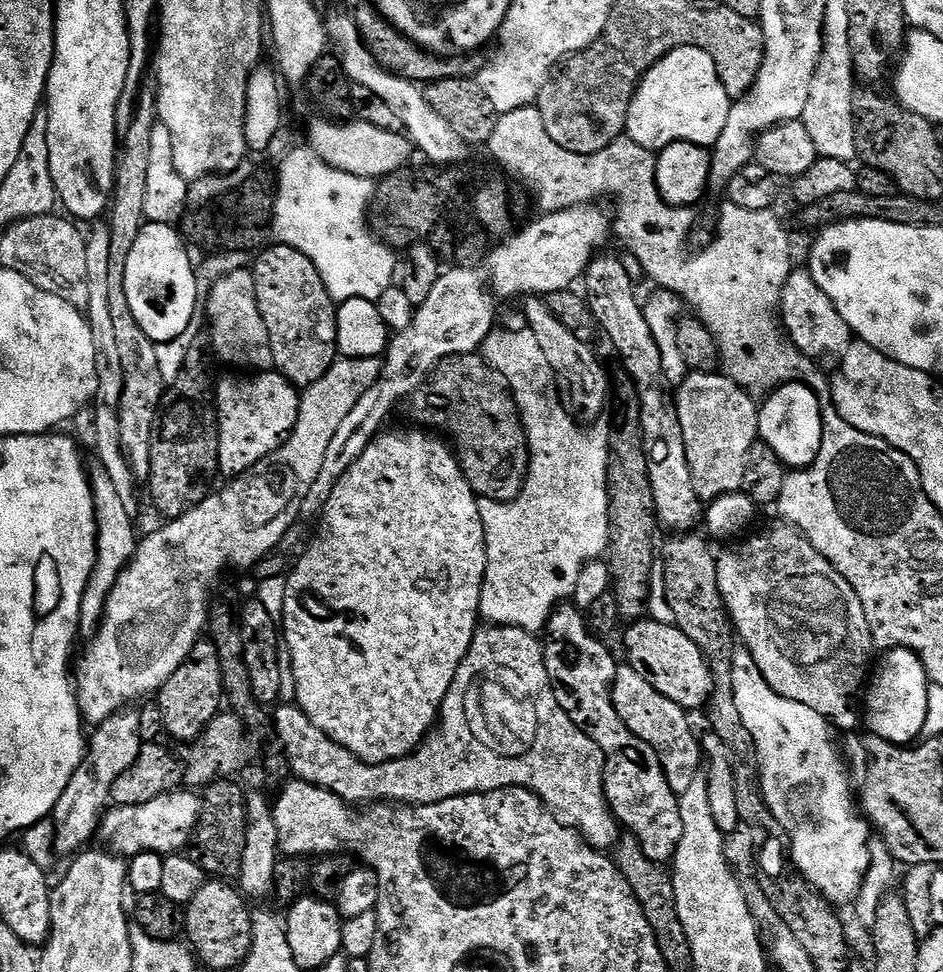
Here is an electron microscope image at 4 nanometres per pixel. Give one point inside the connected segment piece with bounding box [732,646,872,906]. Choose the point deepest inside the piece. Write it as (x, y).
(805, 783)

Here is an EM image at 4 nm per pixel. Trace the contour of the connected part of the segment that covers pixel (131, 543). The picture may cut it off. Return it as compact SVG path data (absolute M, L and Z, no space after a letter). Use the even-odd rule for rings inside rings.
M92 462L87 465L88 481L92 484L92 497L96 511L96 561L90 574L90 582L86 582L86 590L82 594L82 610L80 611L80 631L84 634L95 633L101 620L104 619L108 607L110 590L114 590L114 582L120 577L120 572L132 561L136 553L138 535L137 521L126 514L125 506L113 485L110 475L104 465Z

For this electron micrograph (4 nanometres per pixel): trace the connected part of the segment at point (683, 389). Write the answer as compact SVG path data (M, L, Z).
M689 371L677 388L680 389L674 392L674 403L682 426L694 490L704 502L741 491L748 451L758 442L760 435L757 401L729 376L716 372Z

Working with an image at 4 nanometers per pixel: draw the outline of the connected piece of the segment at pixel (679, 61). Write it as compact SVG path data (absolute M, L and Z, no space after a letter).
M694 46L675 48L667 52L654 67L649 68L636 85L636 92L628 107L626 135L640 146L653 150L665 148L679 140L711 149L718 142L722 130L726 130L733 103L733 97L726 94L722 78L718 78L714 58L710 58L706 50Z

